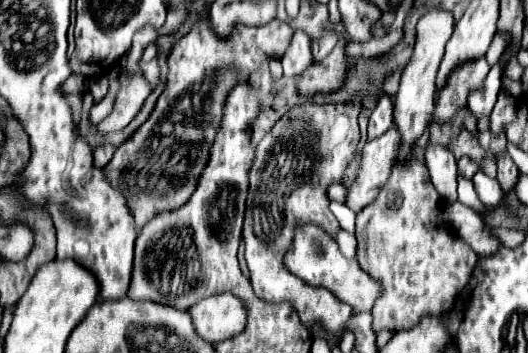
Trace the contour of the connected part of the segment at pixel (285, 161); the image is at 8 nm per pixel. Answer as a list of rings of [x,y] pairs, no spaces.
[[[327,105],[317,109],[297,109],[297,115],[285,115],[273,131],[263,137],[257,147],[257,155],[253,161],[253,169],[249,171],[249,197],[247,197],[247,211],[245,211],[245,227],[243,227],[243,241],[245,241],[245,261],[251,271],[251,285],[257,297],[273,303],[289,301],[305,327],[313,321],[321,321],[321,325],[329,333],[337,333],[351,315],[351,307],[343,305],[331,291],[323,287],[311,287],[301,279],[293,277],[281,263],[285,249],[293,241],[293,225],[295,221],[301,223],[315,223],[323,227],[327,233],[335,235],[341,227],[335,215],[329,211],[329,197],[327,187],[331,183],[339,183],[343,177],[345,167],[353,159],[359,141],[359,105]]]

